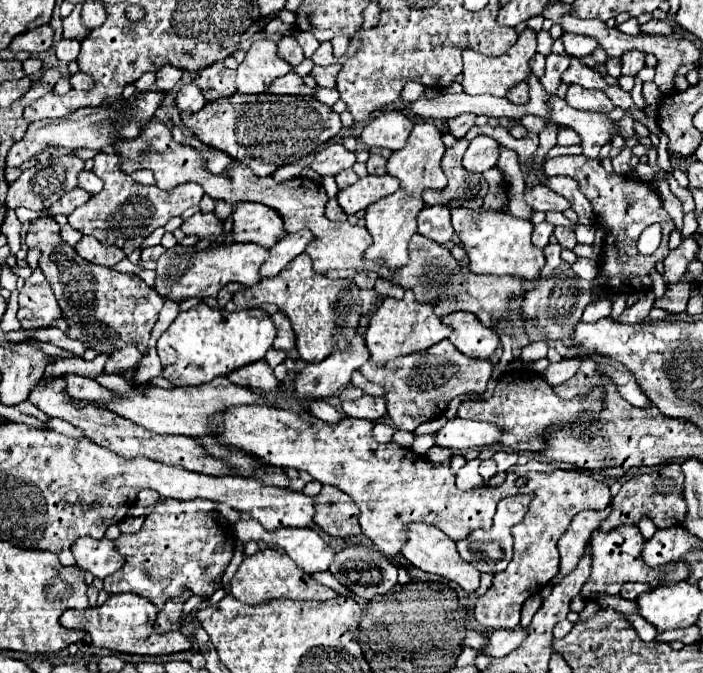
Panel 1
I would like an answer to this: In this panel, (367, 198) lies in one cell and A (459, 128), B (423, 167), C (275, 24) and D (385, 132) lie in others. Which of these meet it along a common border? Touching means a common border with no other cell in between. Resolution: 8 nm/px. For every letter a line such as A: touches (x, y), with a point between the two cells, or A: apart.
A: apart
B: touches (390, 193)
C: apart
D: apart

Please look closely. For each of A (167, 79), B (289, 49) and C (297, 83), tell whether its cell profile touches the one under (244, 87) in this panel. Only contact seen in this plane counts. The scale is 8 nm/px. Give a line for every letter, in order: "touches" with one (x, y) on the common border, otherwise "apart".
A: apart
B: touches (281, 57)
C: touches (279, 77)

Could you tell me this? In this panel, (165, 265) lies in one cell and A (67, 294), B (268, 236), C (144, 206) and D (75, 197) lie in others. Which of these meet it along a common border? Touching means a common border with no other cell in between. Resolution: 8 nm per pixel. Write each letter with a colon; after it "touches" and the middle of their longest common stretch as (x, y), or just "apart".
A: touches (157, 293)
B: touches (253, 242)
C: apart
D: apart

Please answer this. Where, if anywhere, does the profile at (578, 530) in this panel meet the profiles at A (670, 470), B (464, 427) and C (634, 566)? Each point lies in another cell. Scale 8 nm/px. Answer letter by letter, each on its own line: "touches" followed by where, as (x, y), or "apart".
A: touches (607, 516)
B: apart
C: touches (589, 536)

